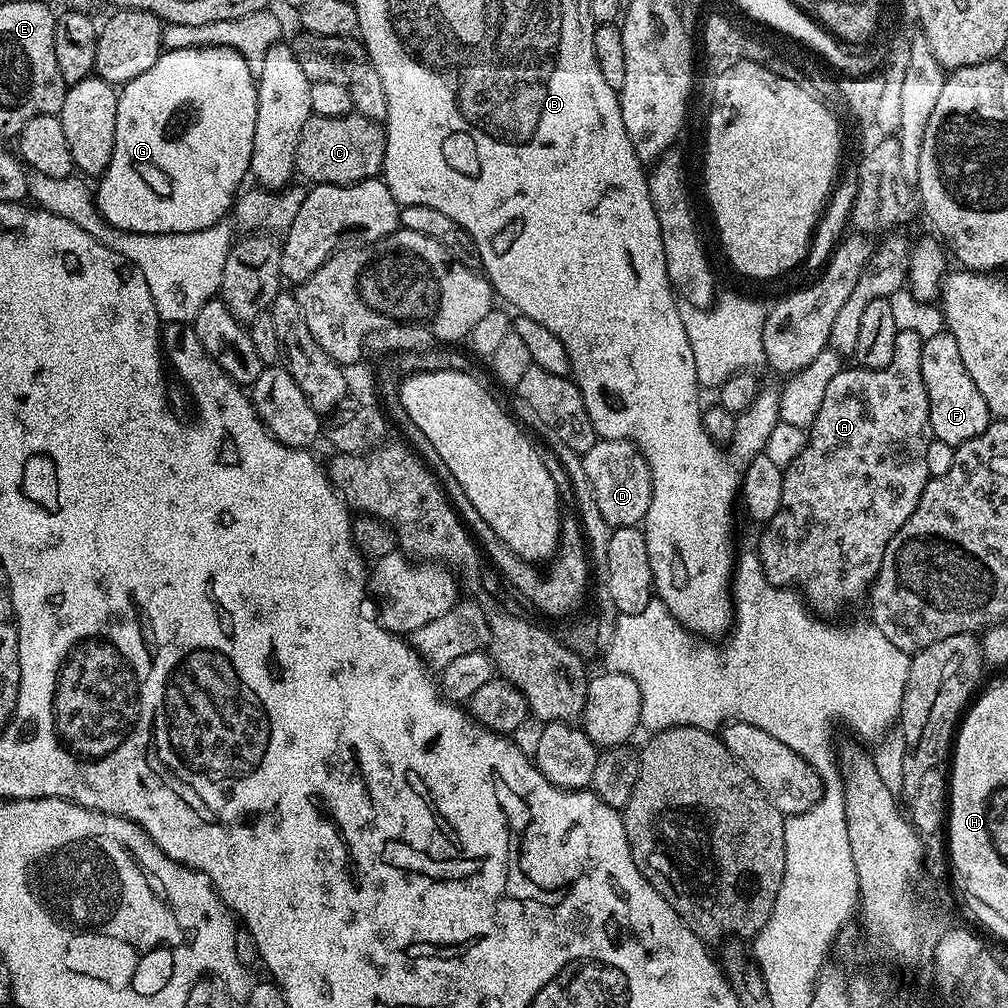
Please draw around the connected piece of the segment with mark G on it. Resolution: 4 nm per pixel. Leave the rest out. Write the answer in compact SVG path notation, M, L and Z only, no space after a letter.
M187 48L186 50L161 51L158 62L146 70L146 74L138 74L129 84L123 85L118 92L118 114L114 122L114 154L110 154L108 168L99 177L94 188L94 203L97 212L104 221L123 232L141 232L142 234L158 234L159 232L197 232L221 223L224 216L229 215L234 201L241 191L244 176L249 175L252 167L252 143L254 142L254 124L258 114L258 94L256 93L257 77L254 68L245 60L241 52L235 48Z

